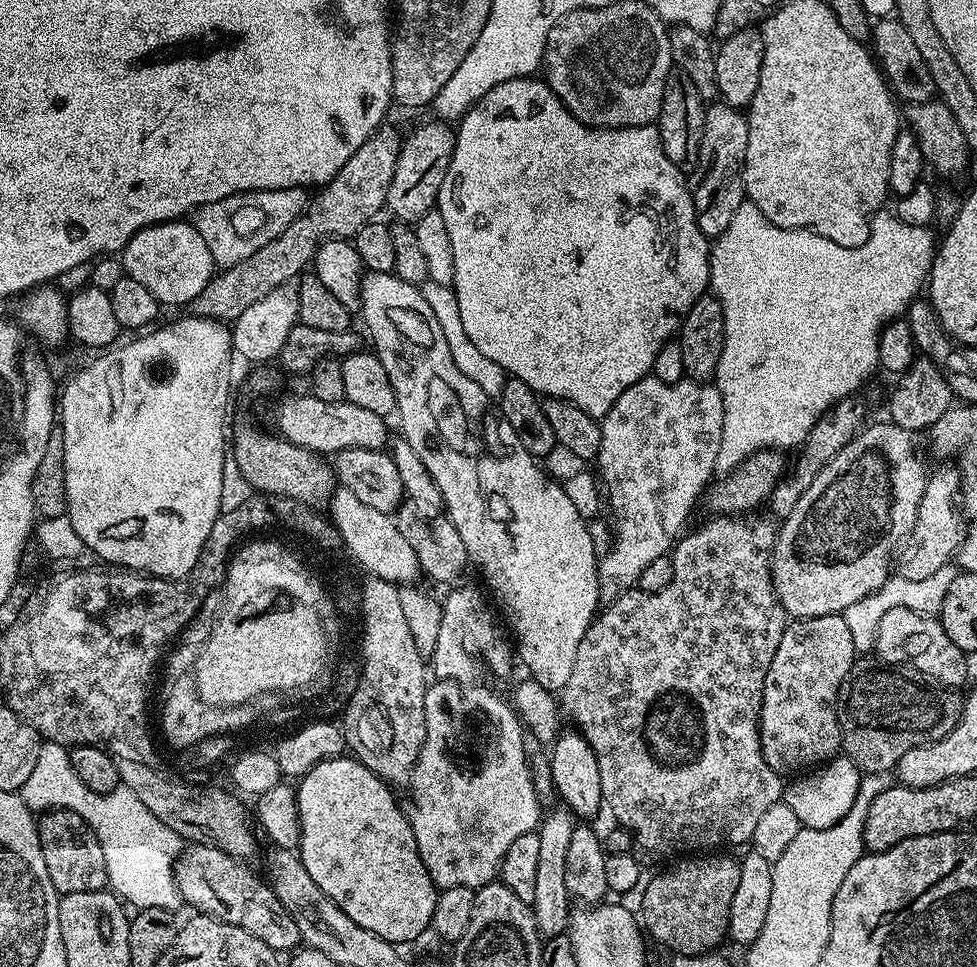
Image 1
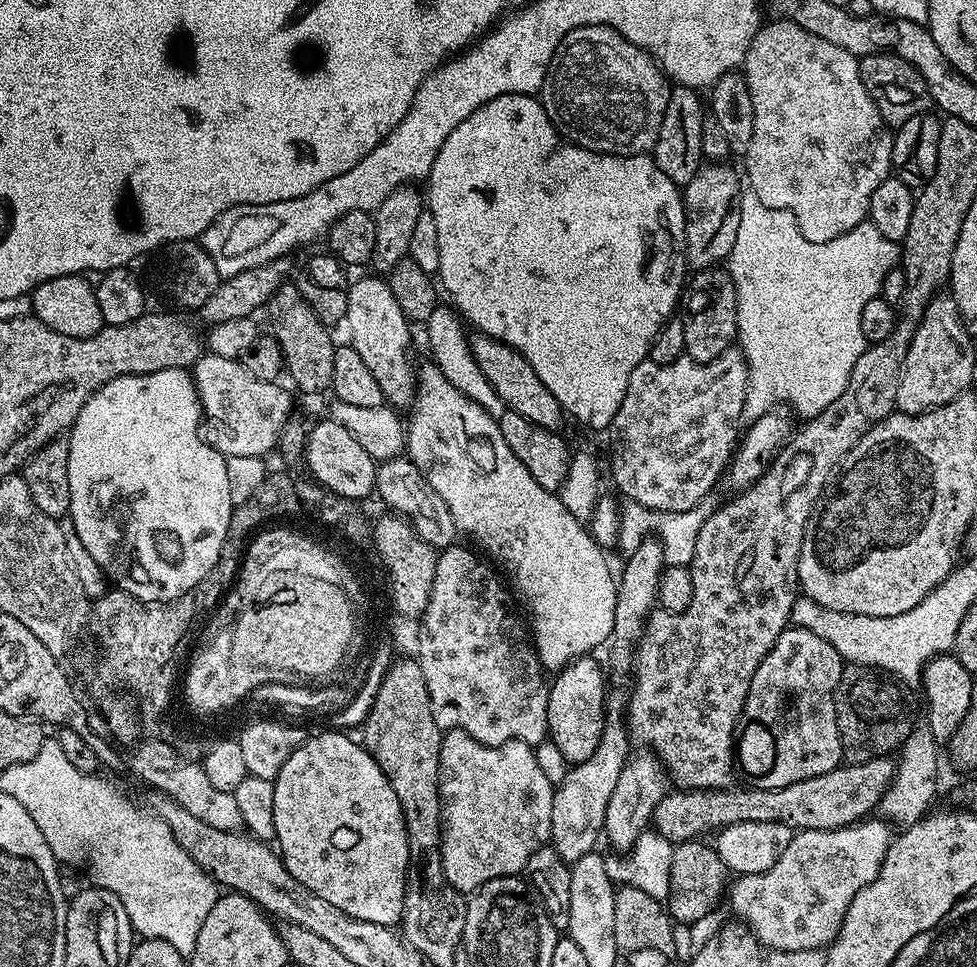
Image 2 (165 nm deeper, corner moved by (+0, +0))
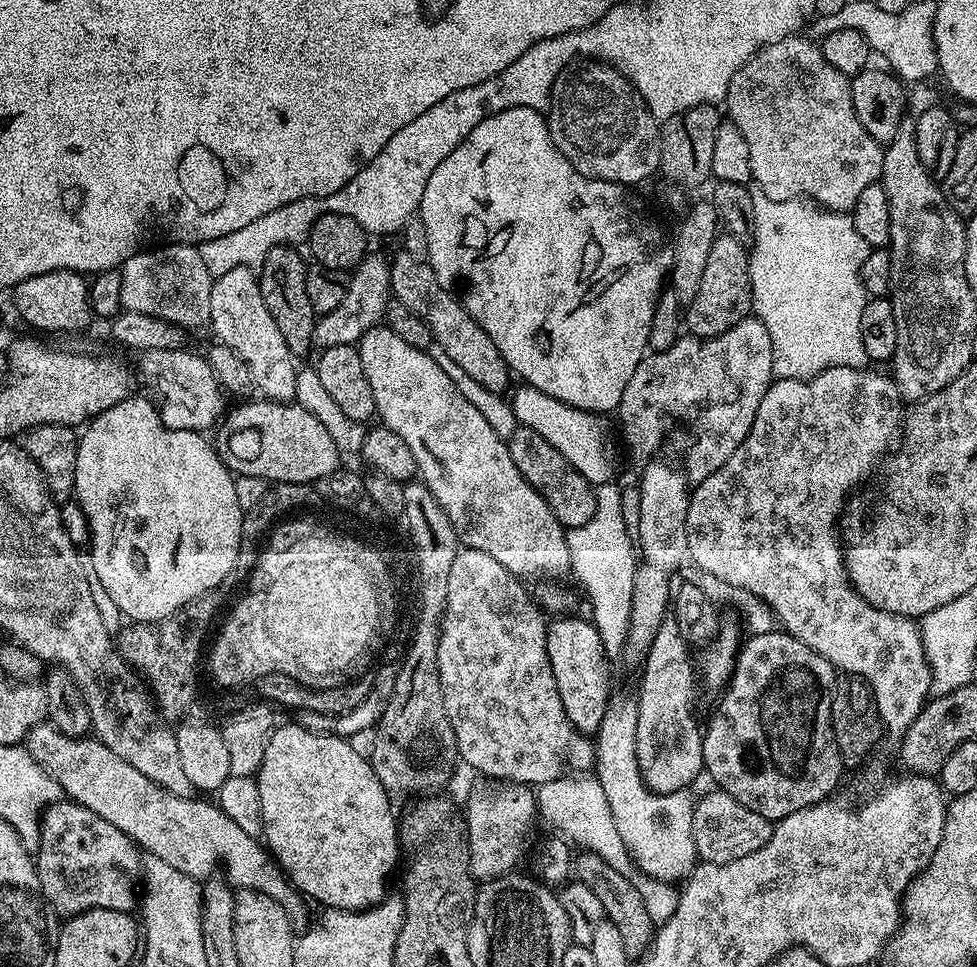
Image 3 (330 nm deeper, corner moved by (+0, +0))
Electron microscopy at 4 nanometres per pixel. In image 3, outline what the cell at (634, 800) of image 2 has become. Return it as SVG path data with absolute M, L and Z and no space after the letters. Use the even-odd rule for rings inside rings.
M665 618L662 626L658 626L658 634L654 636L654 642L650 644L647 652L642 657L644 663L644 673L640 676L640 697L635 697L636 705L636 757L638 758L638 770L640 777L646 782L646 786L652 792L661 792L662 794L670 794L671 792L685 791L695 782L704 772L704 755L702 754L702 728L696 725L696 680L698 684L698 672L692 669L692 664L688 661L688 652L690 645L682 638L682 634L678 630L678 622L671 618Z

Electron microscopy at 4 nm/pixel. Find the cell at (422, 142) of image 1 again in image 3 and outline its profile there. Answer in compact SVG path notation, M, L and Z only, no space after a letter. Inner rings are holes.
M369 254L356 265L348 276L348 289L334 310L323 313L317 319L316 329L312 335L313 345L323 350L330 346L356 344L370 329L377 327L385 319L388 301L393 299L390 282L390 263L380 256Z

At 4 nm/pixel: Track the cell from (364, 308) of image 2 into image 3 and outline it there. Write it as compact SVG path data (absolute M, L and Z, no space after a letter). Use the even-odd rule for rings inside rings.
M377 326L369 330L358 342L362 370L366 370L366 378L370 381L370 390L374 390L376 416L385 428L394 430L410 446L410 454L414 454L416 471L419 479L438 498L442 510L446 510L446 518L456 531L456 539L465 548L482 550L482 554L490 554L497 562L502 562L510 574L520 577L521 581L548 580L551 576L567 573L572 567L570 550L565 528L554 518L550 506L518 474L518 466L514 466L514 458L510 458L505 437L494 434L494 426L482 418L478 406L454 386L450 374L438 366L431 351L415 348L404 342L390 327Z

